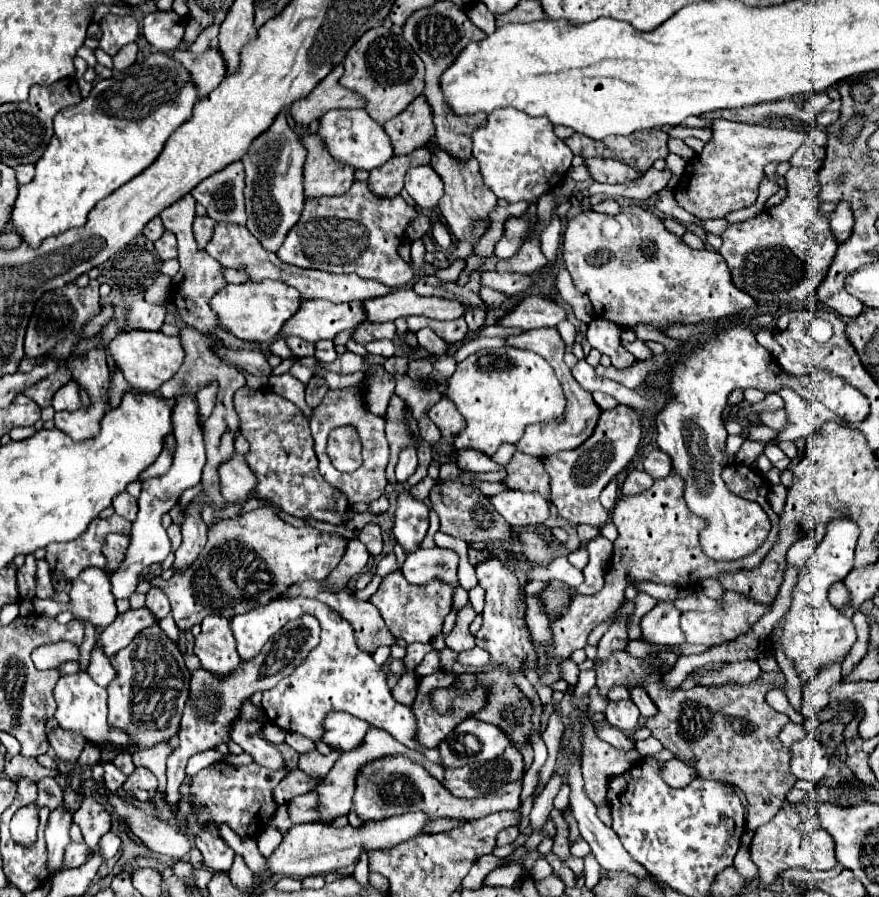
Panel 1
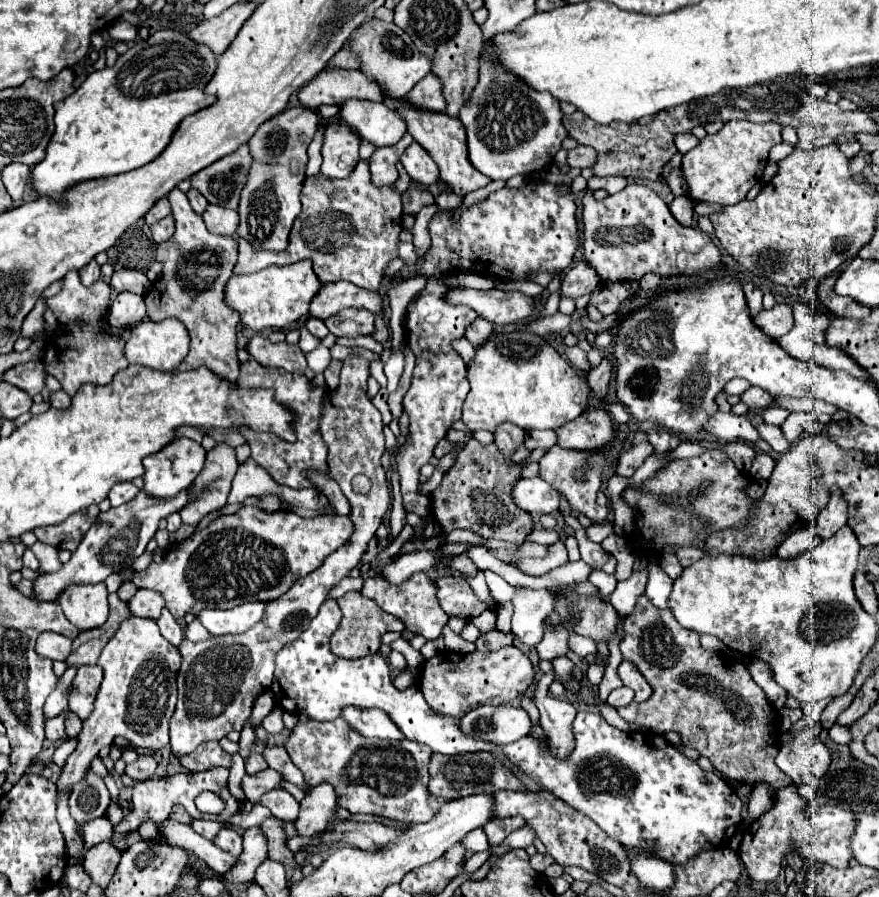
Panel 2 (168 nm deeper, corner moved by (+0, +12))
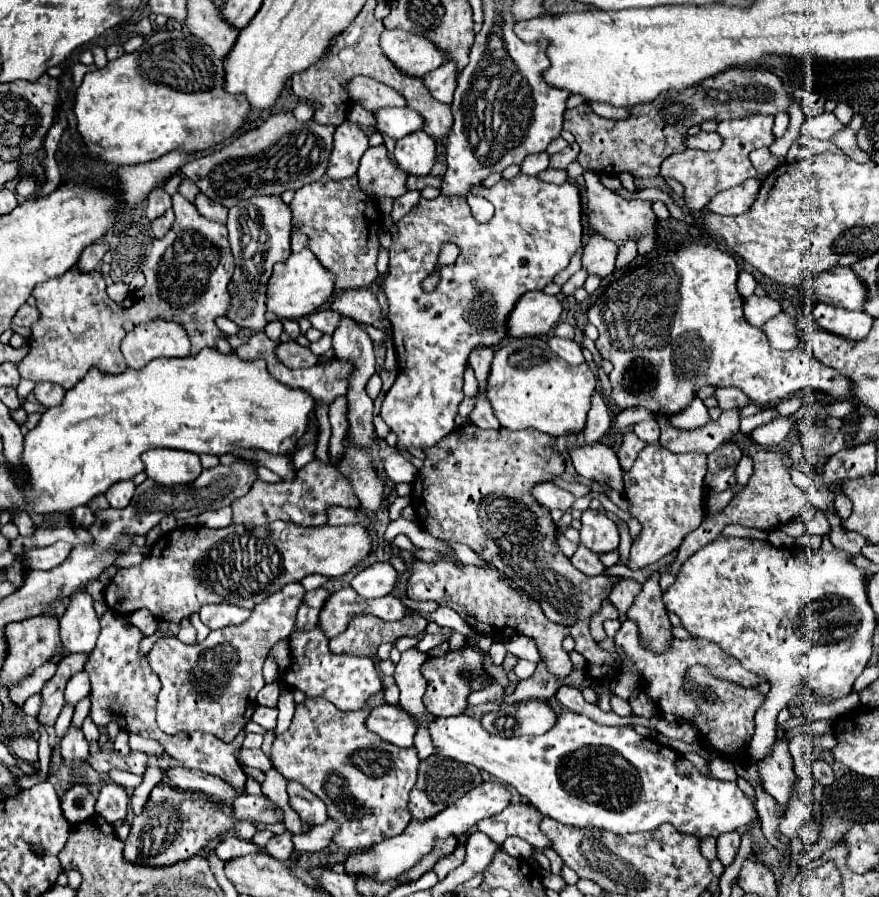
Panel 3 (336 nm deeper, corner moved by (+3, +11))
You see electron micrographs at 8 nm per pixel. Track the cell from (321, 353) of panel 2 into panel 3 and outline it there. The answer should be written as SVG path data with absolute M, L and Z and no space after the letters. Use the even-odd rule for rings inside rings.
M323 334L317 342L309 344L309 348L315 356L323 356L327 350L331 350L331 334Z

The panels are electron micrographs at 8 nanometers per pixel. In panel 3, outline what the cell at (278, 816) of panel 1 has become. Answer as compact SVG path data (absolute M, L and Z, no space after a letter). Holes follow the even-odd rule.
M159 782L151 790L143 812L133 816L131 832L125 840L123 854L127 862L147 864L147 866L169 866L191 858L193 854L201 852L211 840L227 832L235 832L235 836L251 840L257 828L247 822L235 822L209 796L181 792L169 786L167 782Z

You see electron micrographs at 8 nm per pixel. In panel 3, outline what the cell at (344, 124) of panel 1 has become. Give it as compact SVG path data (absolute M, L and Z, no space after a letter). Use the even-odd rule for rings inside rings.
M383 108L375 112L375 118L377 130L395 140L423 128L423 116L419 116L413 108Z

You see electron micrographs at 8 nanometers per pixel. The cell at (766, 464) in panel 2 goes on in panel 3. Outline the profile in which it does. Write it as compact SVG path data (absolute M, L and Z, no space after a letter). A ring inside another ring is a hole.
M743 456L743 458L739 460L737 468L735 468L735 482L737 482L739 486L745 486L745 484L749 482L751 474L753 474L753 464L751 464L751 458L749 458L749 456Z

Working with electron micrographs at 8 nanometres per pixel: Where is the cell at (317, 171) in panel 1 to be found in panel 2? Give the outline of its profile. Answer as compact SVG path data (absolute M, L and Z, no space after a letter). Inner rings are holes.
M332 121L324 127L324 139L322 139L322 169L326 177L346 177L352 173L358 157L358 135L344 123Z

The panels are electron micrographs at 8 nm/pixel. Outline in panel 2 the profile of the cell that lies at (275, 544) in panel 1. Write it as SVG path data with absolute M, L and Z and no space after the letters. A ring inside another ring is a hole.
M244 505L238 513L218 517L206 529L176 545L176 549L168 549L160 565L150 565L148 569L136 573L132 583L136 587L160 591L166 599L166 609L178 621L186 613L198 615L204 609L230 609L248 601L274 601L284 595L300 577L316 571L326 555L330 555L348 541L352 531L354 525L350 517L342 515L304 519L290 511L276 511L274 515L270 515L268 511L258 511L258 507L254 505Z

